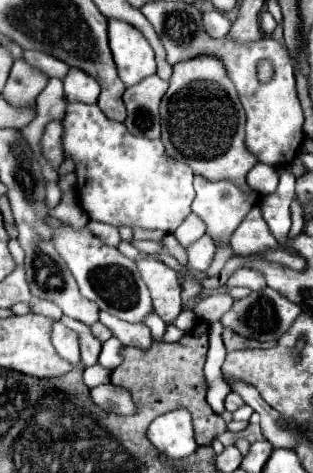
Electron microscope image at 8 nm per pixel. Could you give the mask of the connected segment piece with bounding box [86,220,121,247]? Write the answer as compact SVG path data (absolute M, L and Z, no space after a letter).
M89 220L86 226L94 235L100 238L106 245L114 245L115 247L117 247L118 244L121 242L121 237L118 229L112 225Z

